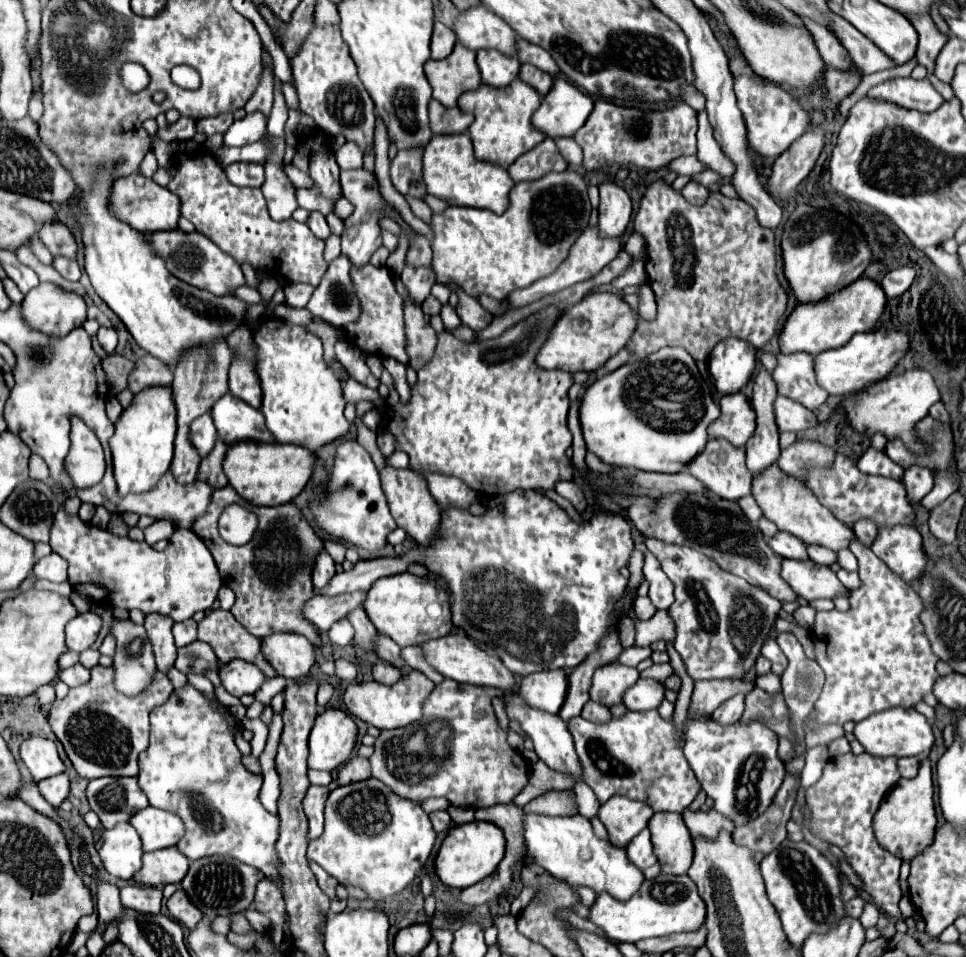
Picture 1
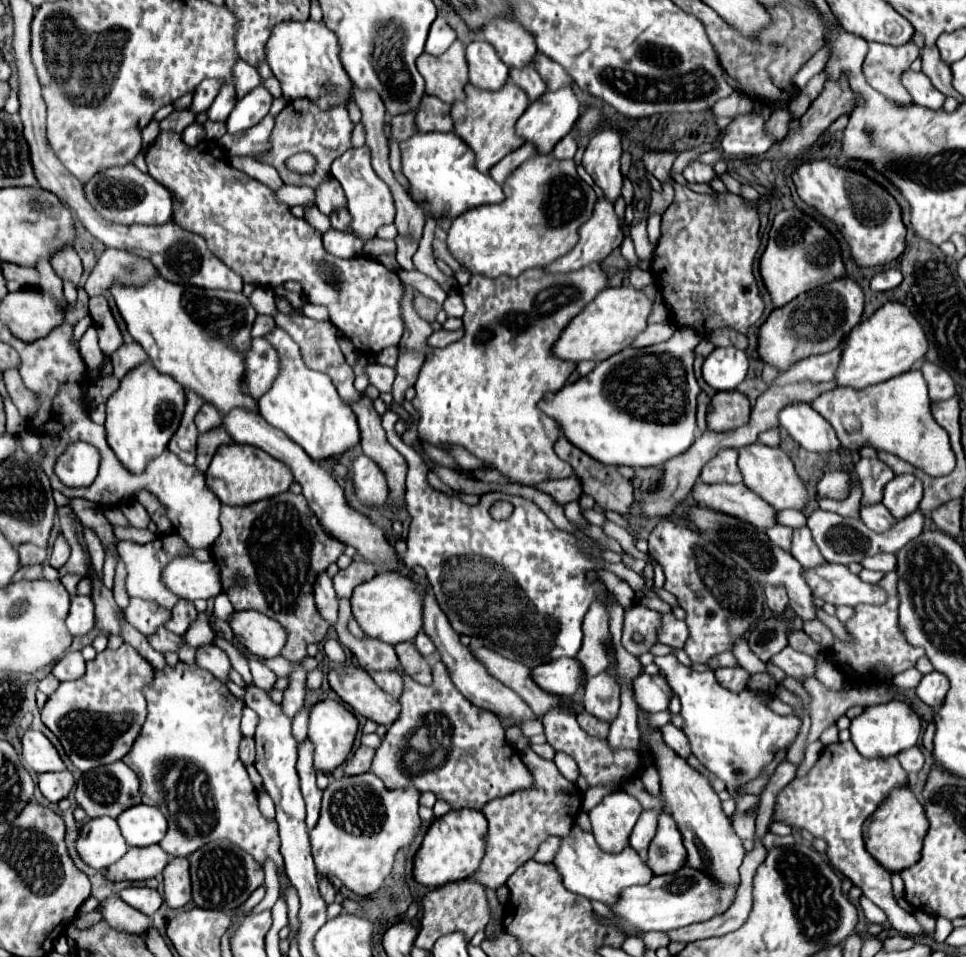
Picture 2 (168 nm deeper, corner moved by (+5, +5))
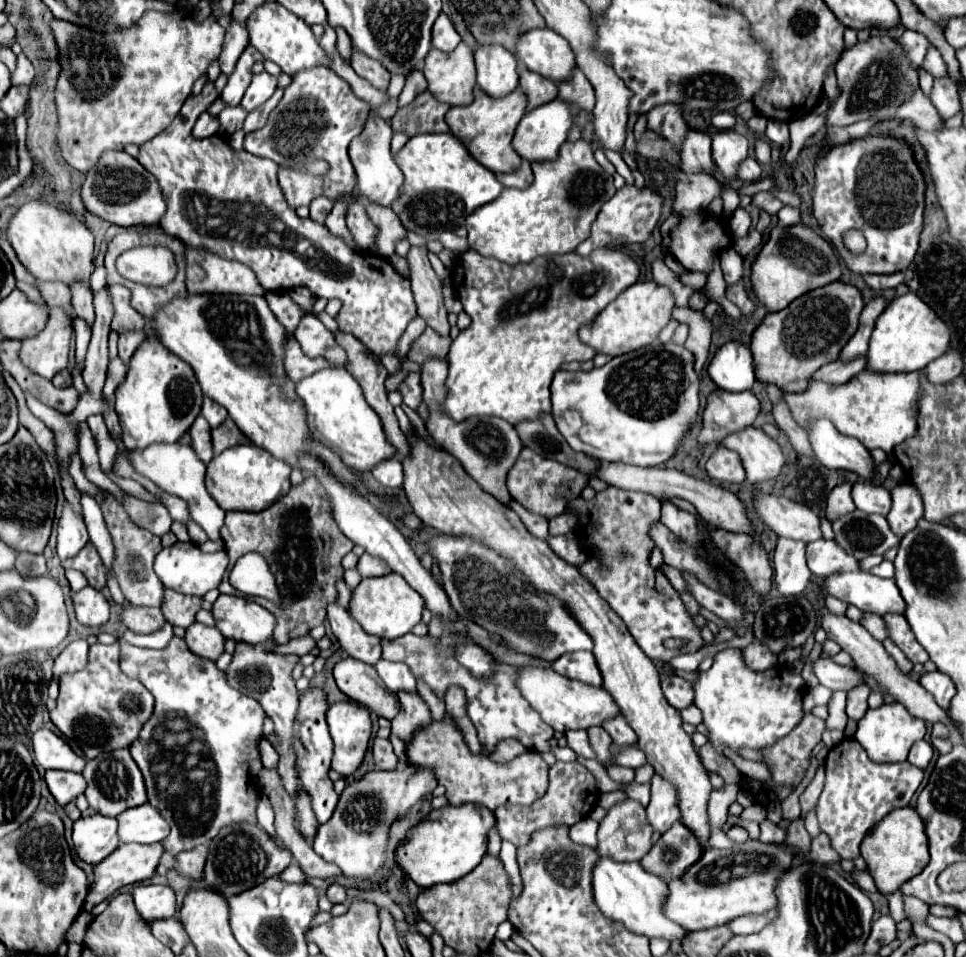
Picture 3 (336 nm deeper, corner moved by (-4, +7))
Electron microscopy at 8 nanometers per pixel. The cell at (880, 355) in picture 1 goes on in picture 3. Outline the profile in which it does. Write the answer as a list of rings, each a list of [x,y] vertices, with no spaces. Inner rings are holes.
[[[914,293],[896,297],[878,317],[866,353],[866,371],[872,373],[904,373],[922,371],[930,361],[940,357],[950,343],[950,329],[940,317]]]

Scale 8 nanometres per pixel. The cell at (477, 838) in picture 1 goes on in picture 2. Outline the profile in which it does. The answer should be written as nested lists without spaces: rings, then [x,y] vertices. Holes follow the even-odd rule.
[[[477,809],[449,811],[443,817],[435,819],[429,825],[423,843],[413,857],[415,881],[427,887],[441,887],[447,881],[459,881],[471,877],[479,869],[485,853],[485,841],[483,841],[485,833],[487,833],[487,819]]]

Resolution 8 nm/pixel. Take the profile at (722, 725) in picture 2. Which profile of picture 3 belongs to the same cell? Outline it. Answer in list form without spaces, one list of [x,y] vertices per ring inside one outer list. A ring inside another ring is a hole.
[[[722,649],[710,671],[700,671],[700,677],[692,681],[694,705],[702,711],[702,723],[708,729],[708,743],[728,757],[724,749],[738,755],[740,749],[764,749],[782,739],[792,727],[796,727],[802,713],[802,697],[806,683],[790,669],[776,665],[766,671],[752,671],[744,665],[740,649]]]

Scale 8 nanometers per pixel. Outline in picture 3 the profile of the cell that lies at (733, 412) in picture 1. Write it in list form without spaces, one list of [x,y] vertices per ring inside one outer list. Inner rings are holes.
[[[714,391],[708,397],[704,419],[702,419],[702,431],[700,441],[722,441],[734,431],[742,431],[754,423],[754,419],[760,413],[760,403],[752,395],[752,391],[742,393],[730,393],[730,391]]]

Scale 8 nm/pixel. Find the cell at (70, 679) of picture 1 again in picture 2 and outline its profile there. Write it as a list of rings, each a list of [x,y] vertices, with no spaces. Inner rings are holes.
[[[69,651],[69,653],[65,653],[59,661],[55,661],[51,673],[59,681],[79,679],[85,673],[85,659],[83,659],[81,651]]]

